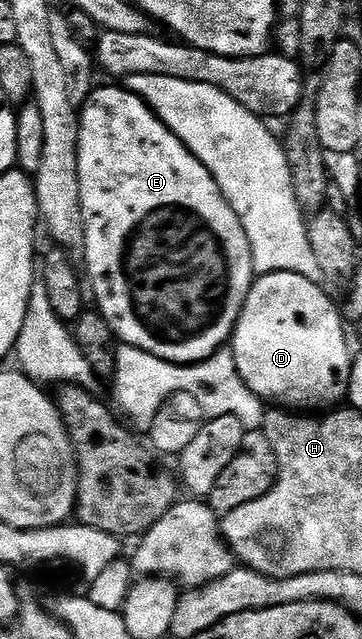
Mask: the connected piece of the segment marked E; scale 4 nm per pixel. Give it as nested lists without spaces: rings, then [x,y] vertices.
[[[97,88],[89,96],[89,101],[79,112],[81,129],[79,130],[79,194],[85,219],[85,268],[93,279],[93,296],[97,299],[96,311],[111,326],[114,336],[122,345],[138,348],[147,354],[155,354],[155,358],[166,360],[172,364],[197,364],[216,354],[220,348],[230,343],[233,332],[237,328],[237,319],[241,317],[249,291],[253,289],[255,273],[253,271],[253,255],[251,242],[247,242],[247,234],[243,230],[243,222],[235,214],[235,210],[221,193],[221,187],[215,178],[190,154],[189,147],[175,133],[153,115],[148,104],[128,88]]]

